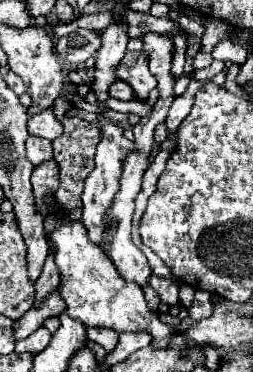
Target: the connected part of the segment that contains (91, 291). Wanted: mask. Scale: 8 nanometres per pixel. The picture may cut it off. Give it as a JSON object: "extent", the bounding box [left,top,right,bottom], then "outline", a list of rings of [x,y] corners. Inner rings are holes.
{"extent":[48,222,180,350],"outline":[[[64,222],[52,232],[48,240],[56,252],[56,264],[62,272],[60,294],[66,302],[66,312],[72,318],[82,320],[86,326],[108,328],[114,332],[148,332],[152,336],[152,346],[158,350],[166,350],[170,346],[170,338],[180,330],[174,326],[166,326],[160,322],[158,312],[146,304],[142,288],[136,282],[124,282],[118,270],[114,270],[110,258],[102,254],[102,248],[88,240],[86,228],[82,222]]]}

